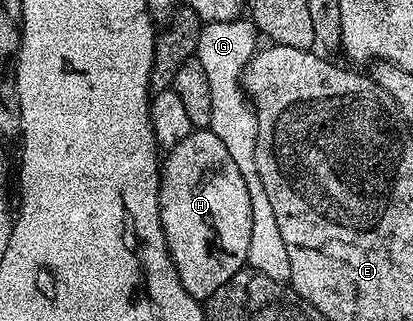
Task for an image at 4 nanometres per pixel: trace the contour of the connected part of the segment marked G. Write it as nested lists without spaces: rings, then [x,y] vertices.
[[[239,16],[223,22],[205,23],[200,32],[200,44],[196,56],[200,64],[204,64],[204,72],[208,76],[208,85],[212,91],[212,120],[208,129],[216,136],[220,136],[224,148],[228,148],[228,156],[232,156],[236,168],[240,168],[240,176],[244,176],[244,184],[248,188],[248,196],[252,204],[252,240],[248,240],[246,257],[249,269],[260,272],[264,276],[272,276],[272,280],[277,282],[289,283],[292,268],[288,264],[288,248],[284,248],[280,227],[276,225],[272,204],[268,204],[268,196],[264,193],[260,172],[256,172],[258,121],[254,115],[254,107],[247,98],[245,90],[242,89],[242,73],[254,59],[259,46],[260,35],[257,26],[253,21]]]

